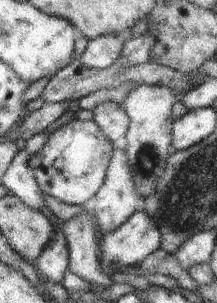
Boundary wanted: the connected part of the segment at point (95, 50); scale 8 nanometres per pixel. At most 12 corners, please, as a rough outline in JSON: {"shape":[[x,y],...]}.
{"shape":[[132,31],[88,41],[76,56],[91,69],[105,69],[119,60]]}

